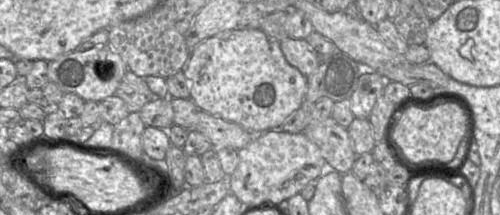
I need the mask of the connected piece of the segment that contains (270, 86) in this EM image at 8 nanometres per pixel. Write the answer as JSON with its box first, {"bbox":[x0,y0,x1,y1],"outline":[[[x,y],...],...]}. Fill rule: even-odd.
{"bbox":[183,28,307,134],"outline":[[[259,28],[225,30],[203,40],[191,51],[183,71],[190,83],[190,98],[199,110],[236,123],[252,134],[284,132],[282,123],[301,107],[307,92],[307,77],[288,63],[280,41]]]}

